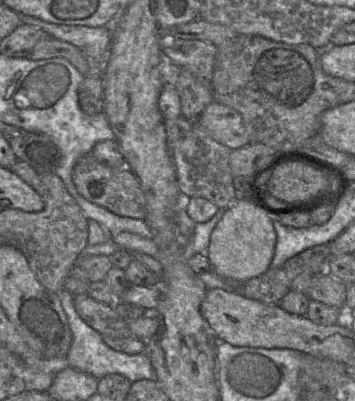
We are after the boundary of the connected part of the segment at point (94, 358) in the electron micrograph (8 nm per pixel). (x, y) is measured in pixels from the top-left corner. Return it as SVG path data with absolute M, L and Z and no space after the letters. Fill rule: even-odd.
M64 289L57 294L59 294L62 307L66 313L68 324L72 331L72 344L67 354L69 367L88 373L97 379L101 379L108 374L120 374L131 382L143 379L156 381L155 372L147 352L127 354L111 349L105 344L102 335L91 328L78 315L74 307L74 296Z

